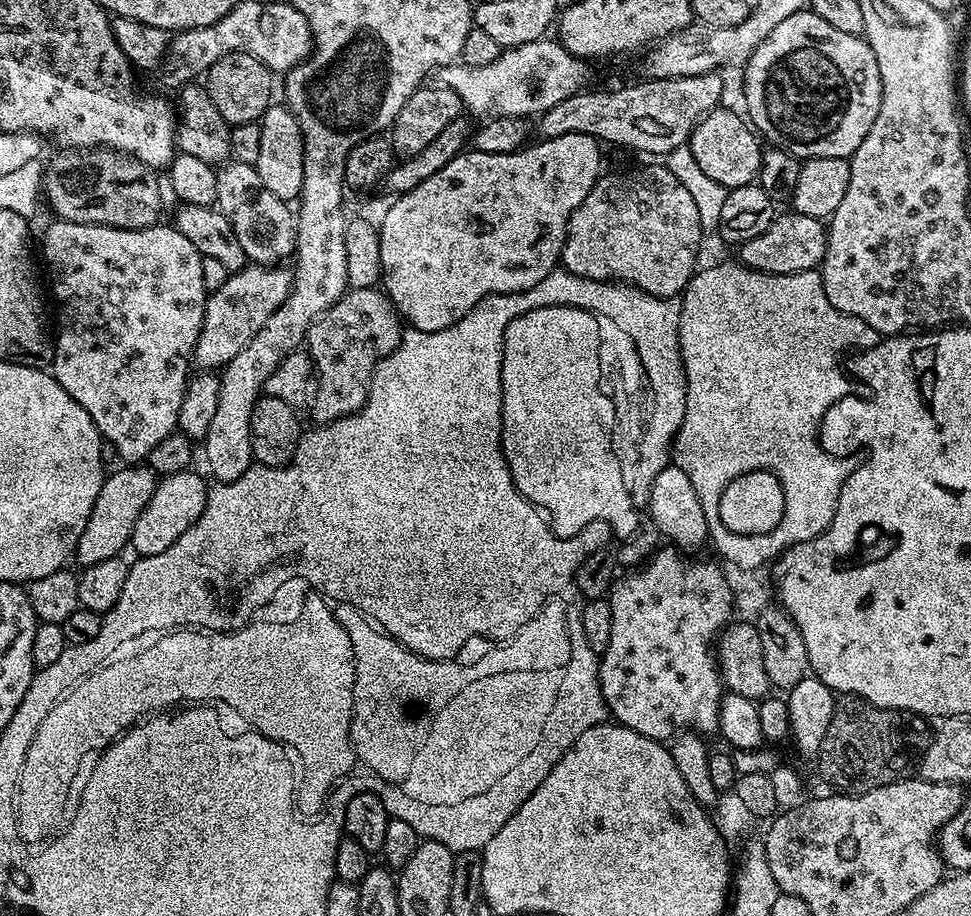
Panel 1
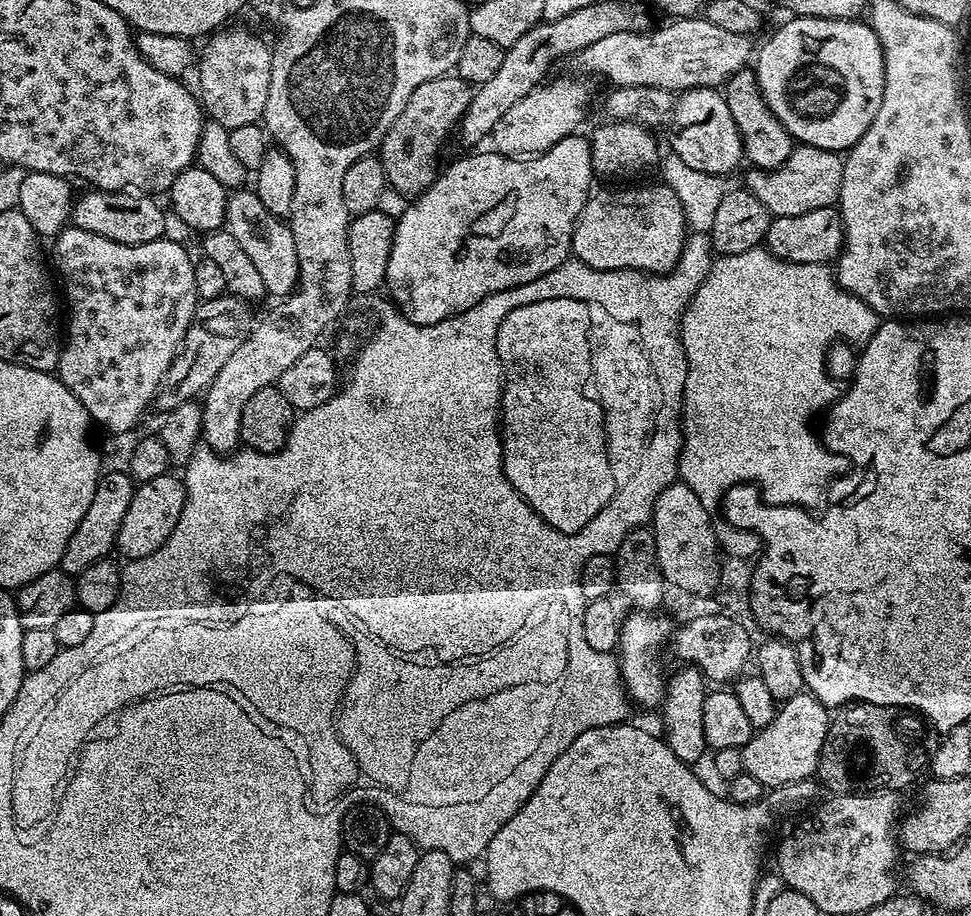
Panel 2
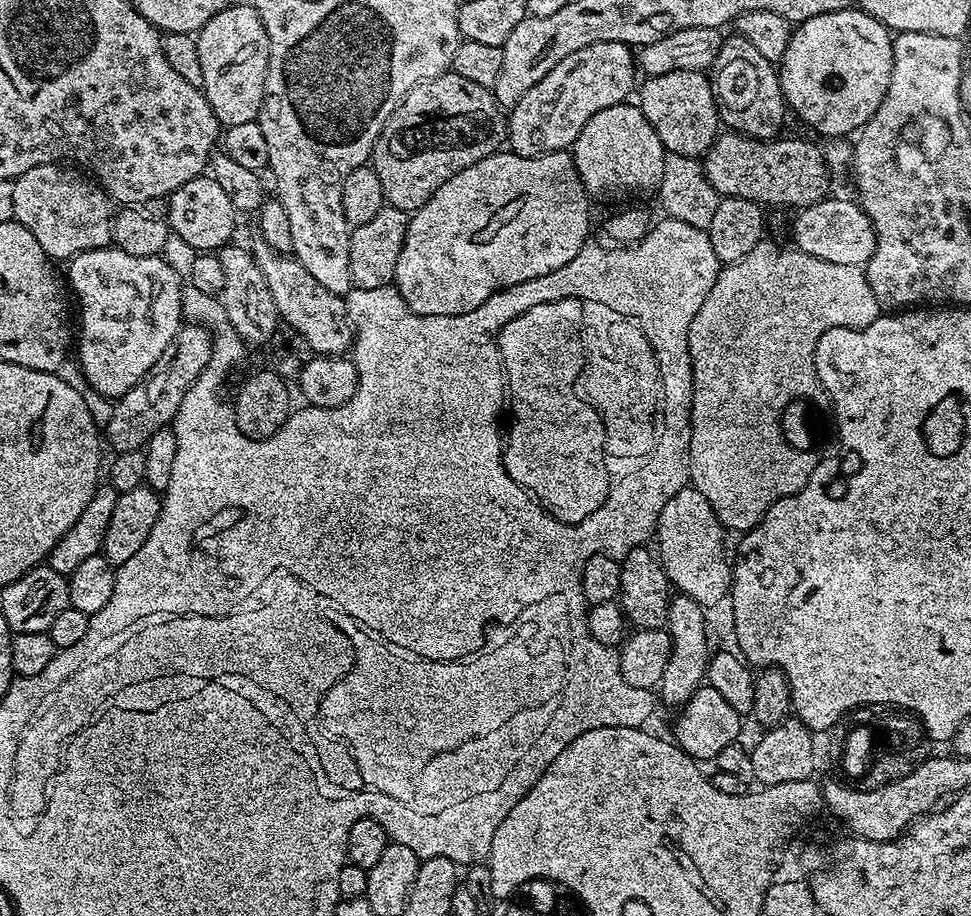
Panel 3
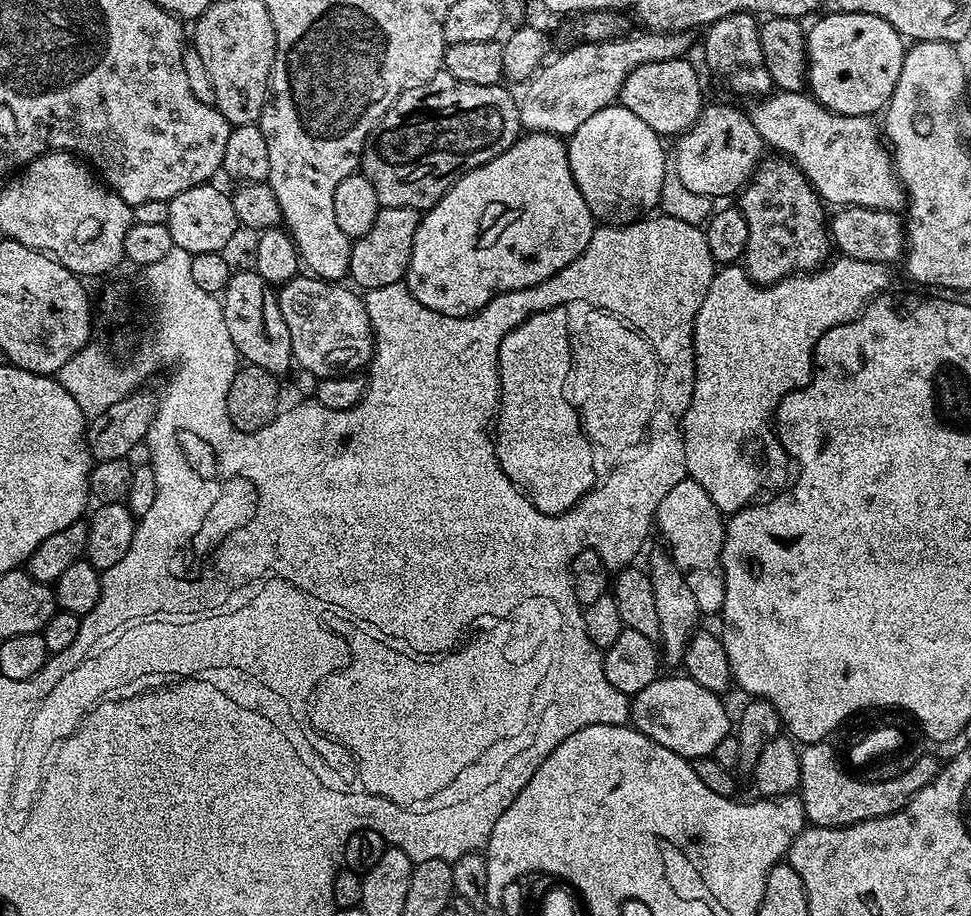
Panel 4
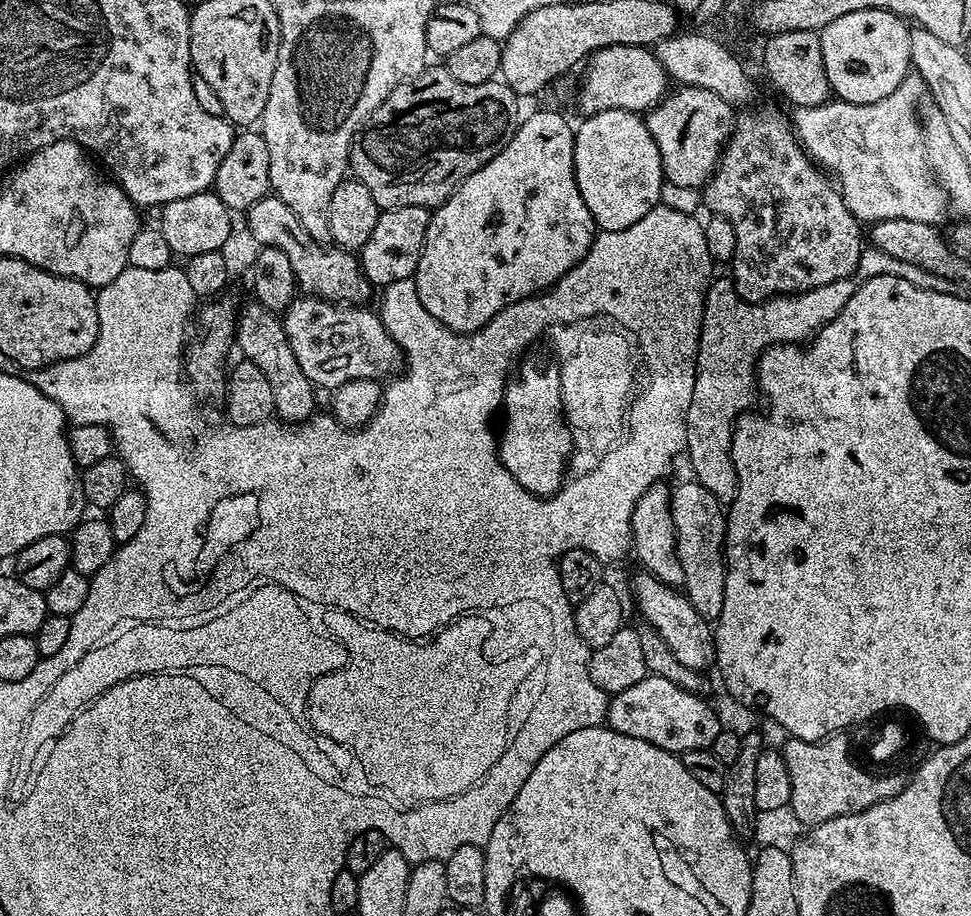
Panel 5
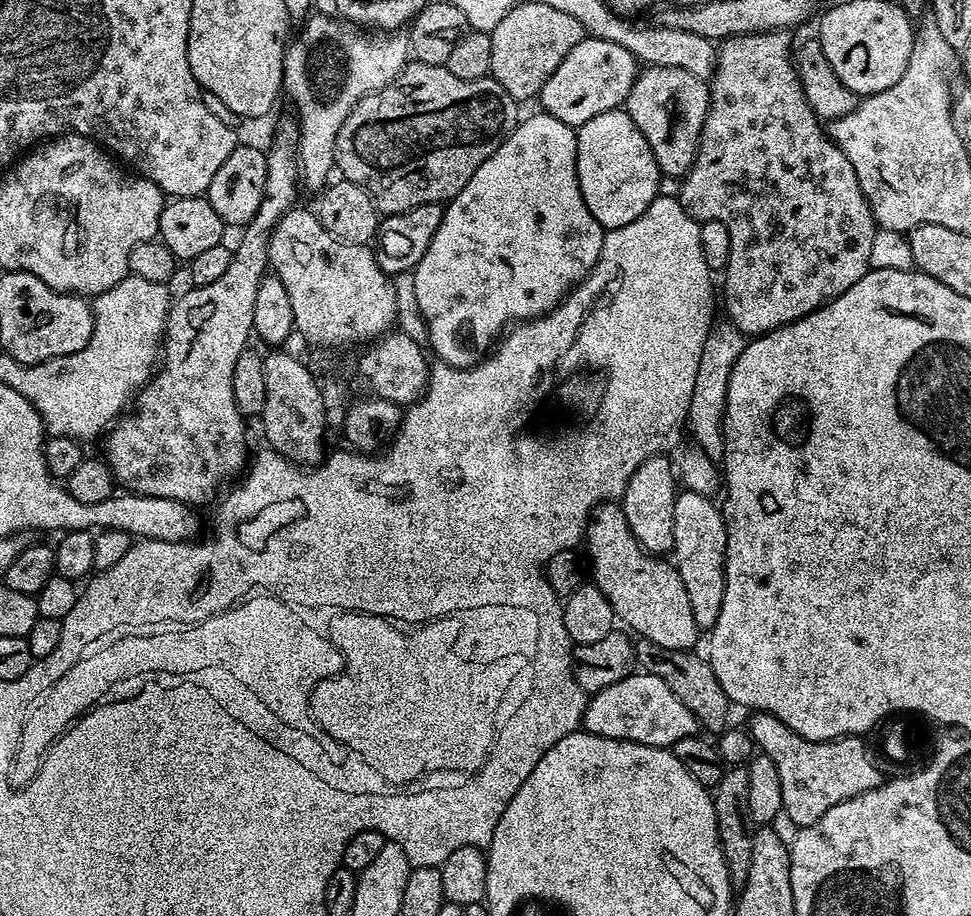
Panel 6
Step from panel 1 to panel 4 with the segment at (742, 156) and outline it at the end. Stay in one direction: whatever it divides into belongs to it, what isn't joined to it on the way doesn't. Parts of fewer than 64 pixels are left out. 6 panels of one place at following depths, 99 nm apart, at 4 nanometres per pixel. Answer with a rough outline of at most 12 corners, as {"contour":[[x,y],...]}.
{"contour":[[691,59],[650,62],[618,100],[662,138],[687,132],[706,97]]}

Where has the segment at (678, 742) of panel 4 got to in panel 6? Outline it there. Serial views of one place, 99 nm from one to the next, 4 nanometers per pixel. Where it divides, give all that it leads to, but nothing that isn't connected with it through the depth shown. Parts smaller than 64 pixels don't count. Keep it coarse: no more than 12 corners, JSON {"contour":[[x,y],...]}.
{"contour":[[640,670],[591,693],[583,731],[671,749],[702,727]]}

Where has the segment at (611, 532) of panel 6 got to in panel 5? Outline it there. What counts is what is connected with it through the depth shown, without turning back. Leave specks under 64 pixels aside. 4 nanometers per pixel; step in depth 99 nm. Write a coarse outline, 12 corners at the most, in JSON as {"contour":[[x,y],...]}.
{"contour":[[645,571],[636,580],[643,623],[683,666],[716,662],[713,625],[683,591]]}

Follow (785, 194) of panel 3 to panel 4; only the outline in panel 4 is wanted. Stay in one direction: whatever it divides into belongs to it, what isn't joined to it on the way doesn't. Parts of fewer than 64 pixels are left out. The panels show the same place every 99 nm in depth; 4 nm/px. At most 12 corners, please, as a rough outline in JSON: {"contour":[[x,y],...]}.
{"contour":[[705,103],[675,137],[694,194],[735,197],[766,152],[747,111]]}

